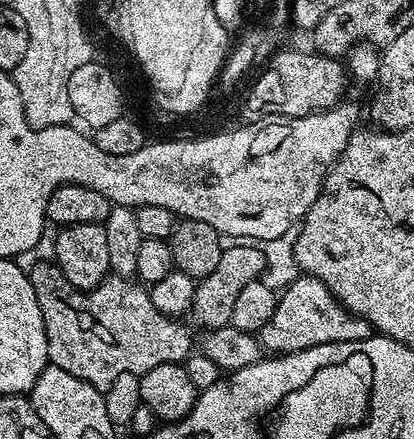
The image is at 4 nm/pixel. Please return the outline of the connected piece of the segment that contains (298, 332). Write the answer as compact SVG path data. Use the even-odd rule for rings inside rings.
M300 275L278 294L273 319L259 329L257 340L268 354L282 355L321 347L321 343L357 343L371 336L371 325L351 314L323 283L316 277Z

